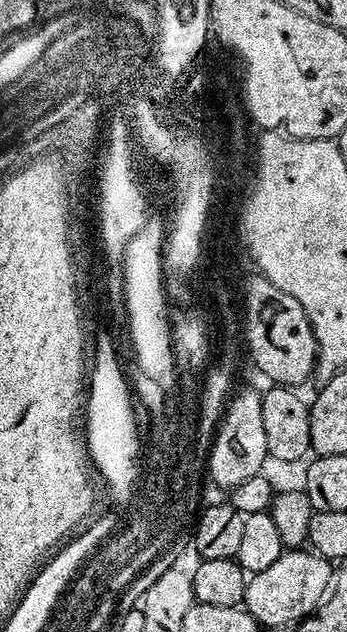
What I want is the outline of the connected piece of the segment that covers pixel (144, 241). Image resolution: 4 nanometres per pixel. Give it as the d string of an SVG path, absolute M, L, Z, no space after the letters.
M148 222L145 225L145 227L140 230L138 234L134 235L134 237L131 238L127 246L127 250L125 250L125 258L124 258L124 299L126 299L126 315L127 315L126 328L128 331L128 338L131 338L132 340L134 354L139 364L144 366L144 369L142 369L143 375L149 376L150 378L152 378L152 380L154 380L158 384L160 382L166 382L170 378L170 375L173 375L175 373L174 360L176 357L171 342L171 336L170 336L172 331L172 325L170 319L170 311L168 312L168 306L166 304L166 302L168 303L168 296L164 288L164 271L162 271L163 243L165 241L165 235L166 235L166 228L164 224L160 225L160 224L154 224L154 222Z

